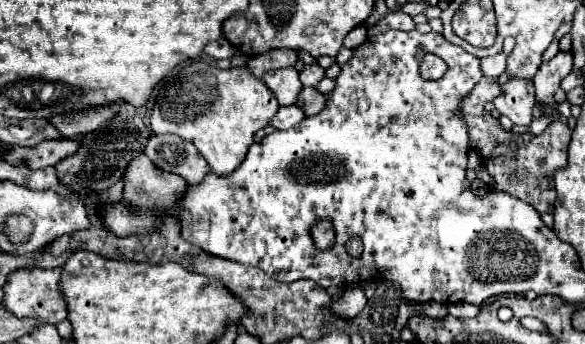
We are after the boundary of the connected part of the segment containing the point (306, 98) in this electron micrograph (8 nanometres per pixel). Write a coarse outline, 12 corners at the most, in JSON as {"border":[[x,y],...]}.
{"border":[[302,88],[296,104],[316,116],[326,98],[316,88]]}

